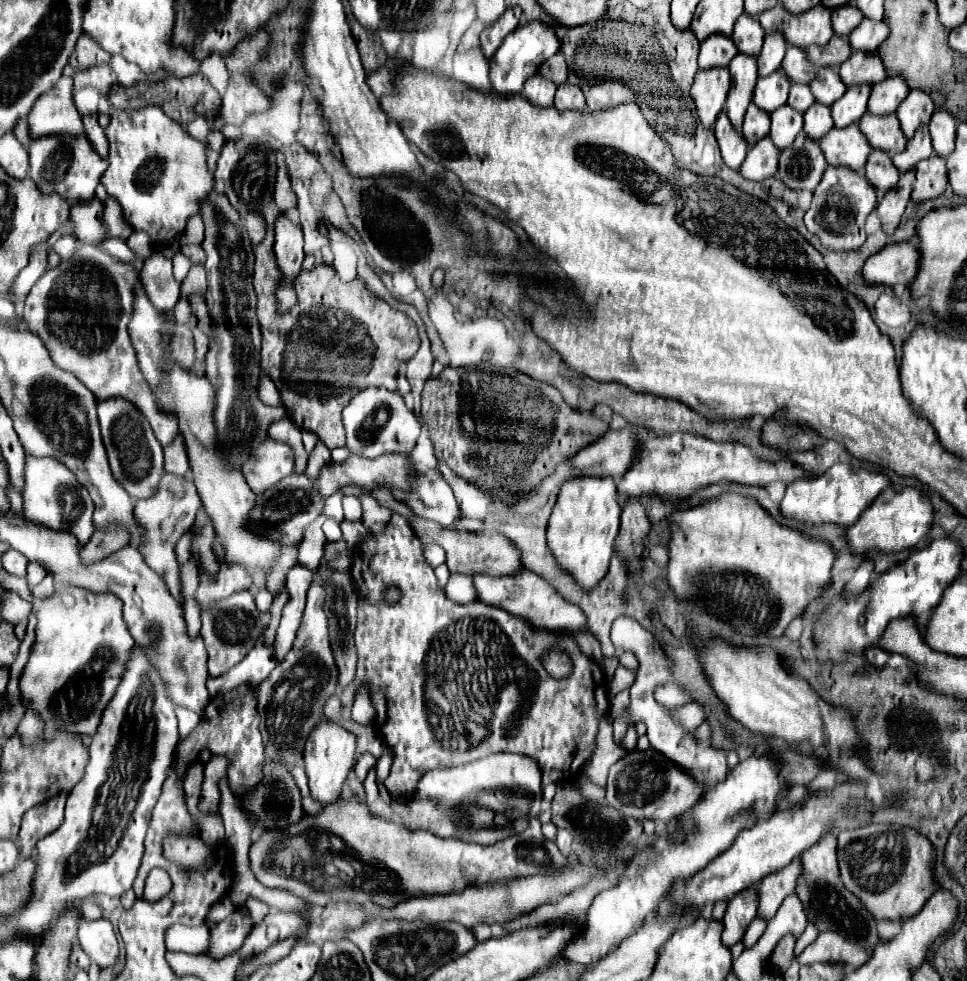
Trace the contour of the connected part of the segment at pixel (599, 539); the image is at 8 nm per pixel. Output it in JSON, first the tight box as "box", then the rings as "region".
{"box":[548,475,620,589],"region":[[[576,475],[564,481],[548,523],[548,547],[558,565],[566,569],[584,589],[592,589],[608,571],[614,539],[620,527],[620,501],[612,477]]]}

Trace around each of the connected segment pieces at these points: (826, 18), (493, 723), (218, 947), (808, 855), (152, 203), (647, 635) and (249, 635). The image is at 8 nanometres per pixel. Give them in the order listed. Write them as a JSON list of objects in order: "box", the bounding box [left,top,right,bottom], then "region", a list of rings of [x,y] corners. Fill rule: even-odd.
[{"box":[758,3,834,49],"region":[[[778,3],[776,7],[764,11],[758,21],[766,33],[780,31],[788,43],[802,49],[810,45],[824,45],[834,37],[832,11],[824,5],[816,5],[810,11],[796,15]]]},{"box":[340,511,602,799],"region":[[[396,511],[384,531],[366,535],[362,545],[352,549],[350,573],[358,585],[358,625],[354,631],[358,665],[354,681],[340,693],[340,701],[342,707],[348,709],[352,707],[360,687],[368,689],[376,709],[376,725],[394,759],[390,777],[384,781],[392,797],[404,795],[410,799],[416,783],[428,769],[468,765],[480,757],[500,751],[534,757],[542,767],[544,785],[550,781],[562,781],[582,771],[582,767],[590,761],[602,711],[598,711],[594,701],[596,679],[592,659],[576,647],[578,643],[572,635],[556,635],[548,629],[534,629],[524,617],[510,615],[504,609],[490,607],[480,601],[458,605],[446,599],[444,591],[436,583],[432,565],[428,565],[424,557],[422,541]],[[386,585],[402,589],[402,597],[396,605],[380,601]],[[548,647],[562,647],[572,657],[574,673],[568,679],[556,681],[540,669],[540,655]]]},{"box":[204,911,252,961],"region":[[[234,911],[230,917],[226,917],[210,929],[210,945],[204,955],[218,961],[224,955],[236,953],[242,947],[242,941],[246,939],[250,929],[252,919],[242,915],[240,911]]]},{"box":[796,833,880,951],"region":[[[832,833],[826,835],[824,839],[820,839],[820,843],[810,847],[808,851],[804,851],[800,855],[800,859],[804,865],[804,875],[798,883],[796,895],[804,903],[808,921],[814,921],[820,931],[828,931],[828,929],[836,931],[836,933],[844,935],[844,939],[858,943],[858,945],[866,947],[868,951],[874,951],[874,947],[880,941],[878,927],[876,927],[878,921],[864,907],[864,903],[842,885],[840,869],[838,869],[838,861],[836,861],[836,837]]]},{"box":[102,105,214,243],"region":[[[156,105],[136,111],[112,111],[106,137],[110,141],[110,165],[102,175],[102,183],[108,195],[122,205],[124,219],[134,229],[146,231],[156,243],[182,235],[186,221],[214,189],[214,177],[206,163],[208,145],[190,137],[180,123]]]},{"box":[612,617,728,789],"region":[[[618,617],[612,623],[612,643],[614,647],[624,647],[626,651],[636,653],[638,657],[638,677],[634,681],[634,685],[630,687],[630,705],[624,717],[614,719],[614,739],[619,744],[630,722],[637,724],[638,721],[644,721],[648,727],[648,739],[650,745],[660,751],[662,755],[666,755],[668,759],[672,759],[674,763],[680,763],[680,767],[684,767],[692,777],[702,779],[704,781],[704,789],[714,787],[716,783],[720,783],[720,779],[724,779],[724,775],[728,775],[728,765],[726,765],[726,751],[718,749],[714,745],[702,745],[694,731],[686,731],[680,723],[674,721],[672,711],[664,705],[660,705],[654,699],[654,691],[658,687],[658,677],[672,677],[672,665],[670,659],[666,657],[664,649],[660,647],[660,643],[656,641],[654,633],[650,633],[648,629],[644,629],[638,621],[634,621],[632,617]]]},{"box":[200,589,266,677],"region":[[[252,589],[240,591],[234,597],[228,597],[228,599],[216,601],[216,603],[210,603],[208,607],[202,609],[200,615],[202,615],[202,631],[200,633],[202,633],[202,639],[206,643],[206,651],[210,657],[208,671],[212,677],[226,673],[236,663],[240,663],[260,641],[262,631],[266,627],[262,623],[262,613],[256,607]]]}]

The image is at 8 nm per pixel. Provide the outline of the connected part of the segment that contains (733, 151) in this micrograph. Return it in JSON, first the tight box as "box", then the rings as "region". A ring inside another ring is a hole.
{"box":[716,111,748,169],"region":[[[722,111],[718,115],[718,121],[716,121],[716,139],[720,143],[720,151],[722,151],[722,159],[726,161],[728,167],[732,169],[738,169],[742,165],[742,161],[746,159],[746,153],[748,153],[748,141],[744,139],[744,135],[740,135],[734,125],[728,121],[728,115],[726,111]]]}

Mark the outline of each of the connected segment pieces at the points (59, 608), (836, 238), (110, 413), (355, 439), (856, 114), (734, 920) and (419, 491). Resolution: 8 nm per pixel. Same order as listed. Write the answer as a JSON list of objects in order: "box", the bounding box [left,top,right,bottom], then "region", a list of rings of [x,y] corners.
[{"box":[20,587,134,735],"region":[[[64,587],[50,599],[32,603],[38,625],[30,659],[20,675],[20,693],[30,709],[52,729],[72,735],[94,735],[100,715],[120,685],[122,663],[134,639],[122,619],[122,601],[112,593]]]},{"box":[804,165,876,251],"region":[[[830,165],[814,191],[812,205],[804,215],[804,225],[820,239],[820,243],[826,249],[832,251],[858,249],[866,239],[864,223],[874,207],[876,207],[876,187],[862,173],[856,173],[850,167]]]},{"box":[98,397,164,501],"region":[[[112,397],[98,403],[98,419],[112,475],[116,477],[116,481],[136,501],[154,495],[154,489],[158,487],[160,477],[164,473],[164,453],[144,413],[136,409],[130,401],[124,401],[122,397]]]},{"box":[342,387,420,457],"region":[[[368,387],[356,393],[342,411],[346,429],[346,449],[358,457],[378,457],[382,453],[410,453],[420,435],[420,421],[412,409],[406,407],[398,391],[384,387]]]},{"box":[832,85,872,127],"region":[[[860,85],[860,87],[848,87],[846,93],[832,105],[832,119],[836,127],[848,127],[852,123],[858,123],[860,117],[868,109],[868,97],[872,87]]]},{"box":[724,887,758,947],"region":[[[754,887],[740,891],[728,901],[728,909],[724,915],[724,945],[732,947],[736,941],[742,939],[750,921],[758,913],[758,891]]]},{"box":[392,467,464,527],"region":[[[416,467],[416,473],[418,477],[412,493],[394,489],[392,491],[394,497],[412,507],[412,511],[422,519],[436,521],[444,527],[460,521],[464,517],[462,509],[458,507],[452,487],[446,483],[442,473],[438,469],[422,469],[422,467]]]}]

